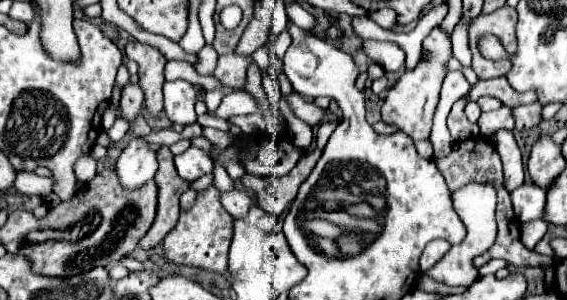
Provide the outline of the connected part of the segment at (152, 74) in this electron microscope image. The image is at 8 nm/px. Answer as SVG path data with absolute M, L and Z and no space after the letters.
M128 42L126 56L138 62L138 86L144 92L144 106L150 116L158 116L162 106L162 84L164 84L164 64L166 58L158 48L142 42Z

